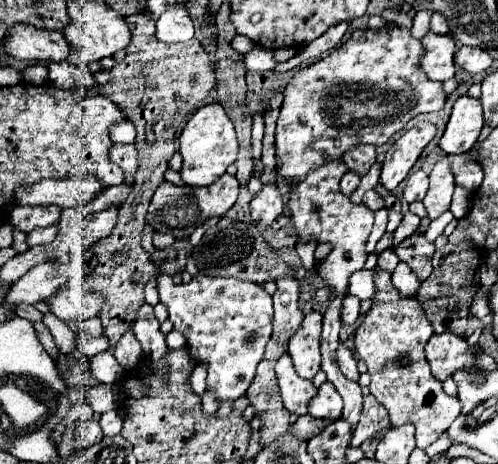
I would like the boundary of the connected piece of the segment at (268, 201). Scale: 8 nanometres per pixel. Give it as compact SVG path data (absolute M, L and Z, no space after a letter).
M262 184L260 192L250 200L252 220L262 226L270 226L276 220L276 216L282 214L282 210L284 204L276 184Z

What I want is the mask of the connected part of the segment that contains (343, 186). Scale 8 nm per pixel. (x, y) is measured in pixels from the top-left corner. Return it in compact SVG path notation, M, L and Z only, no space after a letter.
M346 172L346 174L342 176L342 180L340 180L340 190L342 190L346 196L350 196L350 192L358 186L358 182L360 182L360 176L356 176L356 172Z

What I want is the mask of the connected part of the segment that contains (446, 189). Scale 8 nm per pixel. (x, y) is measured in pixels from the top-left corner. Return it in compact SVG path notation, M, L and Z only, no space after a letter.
M444 158L432 168L430 190L422 200L430 220L436 220L440 214L444 214L450 208L452 192L454 192L454 176L450 172L450 162Z

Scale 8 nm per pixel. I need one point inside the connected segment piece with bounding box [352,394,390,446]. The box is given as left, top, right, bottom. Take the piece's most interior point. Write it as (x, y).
(374, 417)

